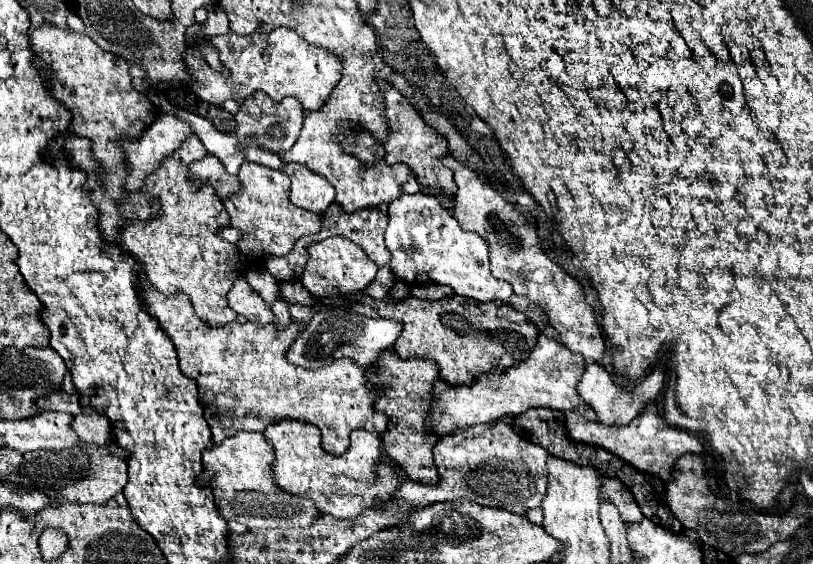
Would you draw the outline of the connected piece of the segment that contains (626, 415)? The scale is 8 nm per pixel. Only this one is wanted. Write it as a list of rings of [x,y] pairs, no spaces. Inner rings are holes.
[[[660,360],[660,362],[652,368],[652,372],[650,372],[640,384],[624,390],[622,386],[616,386],[616,384],[612,382],[612,376],[606,372],[606,368],[604,368],[602,364],[598,364],[598,362],[588,362],[588,364],[586,364],[586,372],[584,372],[584,376],[582,376],[580,384],[578,384],[578,394],[584,398],[584,402],[588,402],[588,404],[596,410],[598,422],[608,424],[608,426],[614,426],[614,424],[616,424],[616,426],[630,424],[630,422],[642,412],[642,408],[644,408],[648,402],[656,400],[656,396],[660,394],[662,386],[664,386],[664,372],[666,372],[666,366],[664,366],[664,364],[666,364],[666,360]]]

